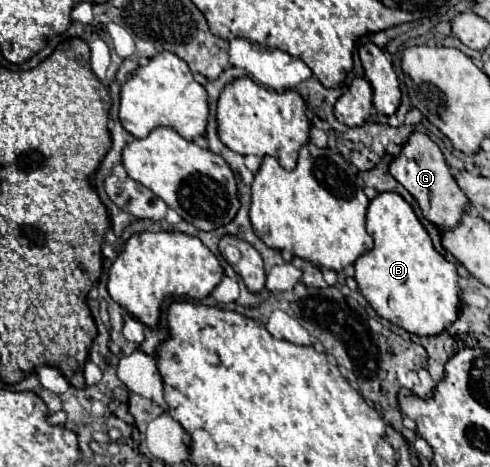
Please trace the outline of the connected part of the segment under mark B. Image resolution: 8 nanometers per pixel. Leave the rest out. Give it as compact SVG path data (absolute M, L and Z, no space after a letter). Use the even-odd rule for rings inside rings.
M381 192L369 202L367 232L373 234L375 244L353 264L353 278L363 298L381 318L411 334L439 334L457 318L461 306L455 264L447 262L433 248L433 242L413 208L397 192Z

